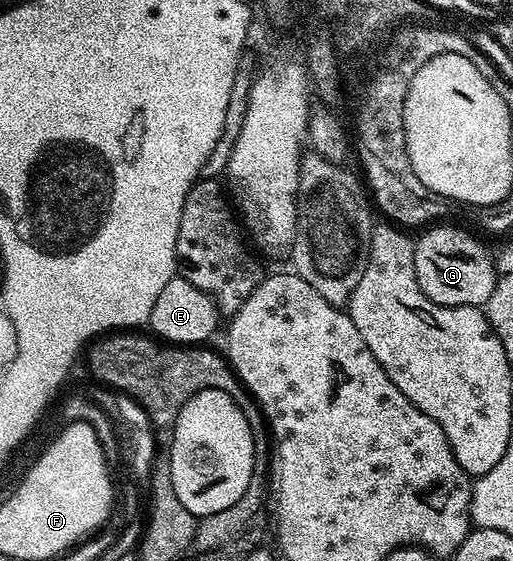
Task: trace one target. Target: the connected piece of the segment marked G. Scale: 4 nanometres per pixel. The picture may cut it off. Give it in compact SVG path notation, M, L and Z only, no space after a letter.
M435 223L424 228L415 241L413 267L417 283L429 300L438 305L486 306L495 286L495 257L477 238L455 225Z

